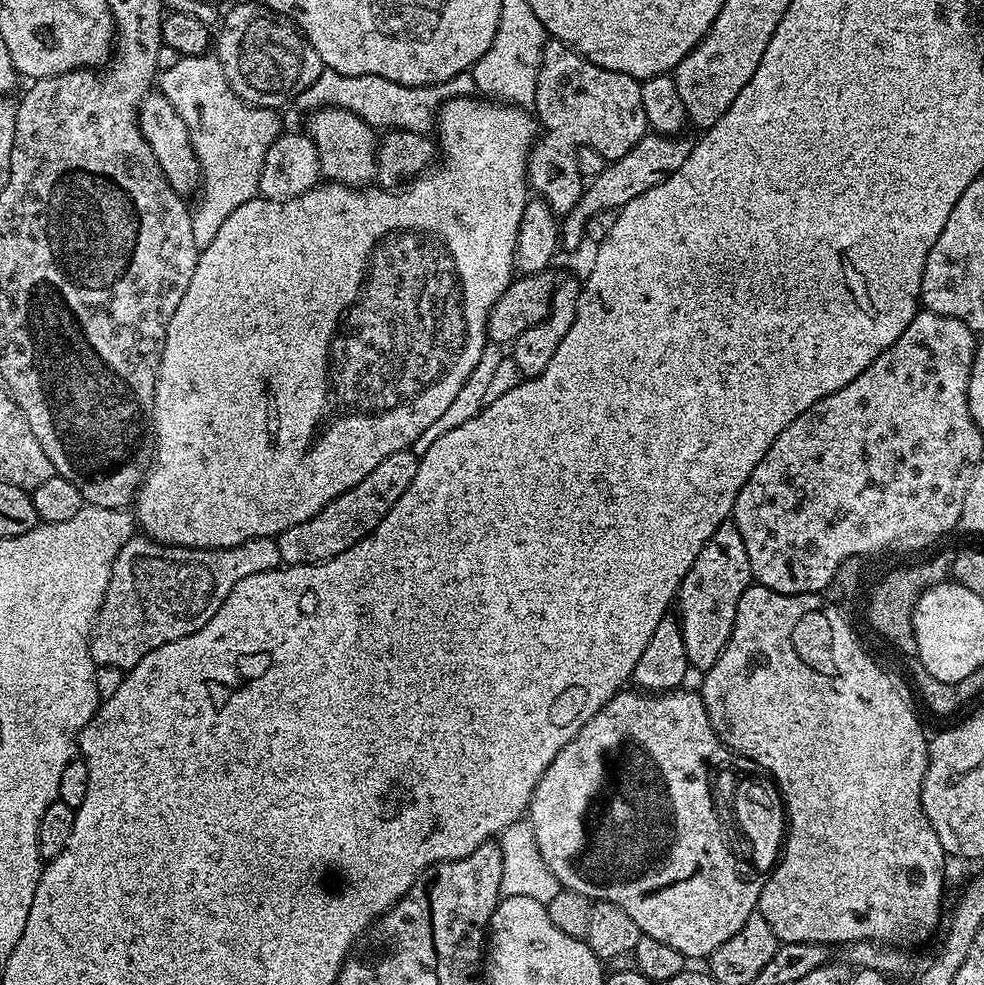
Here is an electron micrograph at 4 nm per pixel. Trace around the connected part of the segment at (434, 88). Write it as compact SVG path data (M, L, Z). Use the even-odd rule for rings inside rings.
M325 70L318 74L318 78L314 78L314 82L310 86L306 86L306 90L302 90L302 94L296 96L294 104L295 107L300 107L304 114L311 114L317 108L341 108L342 110L348 110L350 114L358 114L358 118L362 118L377 130L409 128L411 132L428 134L433 131L436 114L446 101L453 100L459 96L472 96L475 92L476 83L471 71L458 74L441 84L427 84L426 86L414 86L411 88L410 86L402 86L398 82L390 82L390 78L382 78L374 74L355 76L354 74L338 74L331 70Z

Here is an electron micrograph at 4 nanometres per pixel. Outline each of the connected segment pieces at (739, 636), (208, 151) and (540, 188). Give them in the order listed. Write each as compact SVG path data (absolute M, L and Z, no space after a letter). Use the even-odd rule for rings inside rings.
M758 583L749 584L748 588L742 594L742 598L738 598L738 614L734 618L734 630L728 639L728 645L722 650L722 654L718 658L718 662L714 662L714 666L710 666L704 673L704 685L700 691L700 697L704 699L706 706L706 714L712 723L712 729L716 731L716 737L720 739L721 744L736 752L740 756L745 756L748 760L753 760L756 764L761 764L765 768L767 775L771 777L775 785L778 787L783 802L786 805L786 839L783 841L782 855L776 862L776 865L770 872L767 873L766 879L763 881L760 890L760 902L758 905L758 914L762 918L766 918L766 922L770 922L770 930L774 930L777 941L789 944L790 942L814 942L825 946L833 946L832 944L844 944L843 946L851 946L857 942L896 942L892 940L924 940L936 928L936 923L940 920L940 903L944 900L944 860L946 861L946 853L942 850L942 842L938 842L938 834L934 830L934 826L930 826L930 818L926 818L926 814L922 810L922 802L920 795L922 794L922 782L926 774L926 766L928 765L928 742L929 737L924 736L924 728L920 725L920 720L916 717L914 709L908 705L908 700L902 693L896 689L896 684L876 665L876 660L856 641L856 636L852 633L850 625L844 621L844 616L839 612L841 610L835 603L825 599L820 594L782 594L770 590L766 586Z
M215 54L202 56L182 56L180 61L170 70L160 72L158 76L158 92L178 110L182 122L186 122L186 130L190 134L190 142L194 146L194 154L200 163L200 175L202 177L195 197L196 205L191 205L192 229L194 230L194 242L197 246L203 246L214 242L222 222L242 206L242 202L250 202L257 199L260 191L260 175L266 158L266 150L280 136L281 113L274 108L259 108L253 104L247 104L230 86L226 74L222 70L220 60Z
M549 39L542 50L542 62L538 70L538 86L534 116L539 127L548 133L544 136L544 144L533 143L532 153L528 155L528 183L537 197L545 200L557 214L565 214L573 210L586 187L580 181L580 160L576 157L576 147L593 148L605 161L611 162L622 158L649 131L646 122L646 110L642 110L641 81L635 80L614 70L606 70L585 56L579 56L572 48L568 48L560 40Z

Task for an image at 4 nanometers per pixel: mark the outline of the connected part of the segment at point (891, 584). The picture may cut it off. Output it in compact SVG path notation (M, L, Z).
M964 546L948 548L936 556L912 566L902 566L886 573L873 588L866 608L866 616L869 624L877 631L877 635L885 640L888 636L896 638L895 649L898 651L906 644L917 646L913 630L913 608L921 593L930 585L943 583L951 577L956 569L956 556L964 556Z

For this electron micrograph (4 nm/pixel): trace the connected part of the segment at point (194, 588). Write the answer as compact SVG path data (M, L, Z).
M143 534L133 535L132 540L126 542L126 546L122 546L122 550L118 550L118 554L114 558L108 589L104 595L100 613L96 615L96 625L92 627L92 634L88 641L92 660L97 666L104 667L105 664L108 668L135 669L136 665L143 664L145 658L152 655L155 648L167 648L170 642L189 639L198 630L202 630L202 626L206 626L206 622L210 622L210 618L214 618L214 614L218 614L218 606L222 606L222 602L226 602L226 594L230 594L230 590L234 590L234 586L238 586L238 582L242 582L242 578L250 578L250 574L269 572L281 567L281 564L280 551L275 539L271 536L256 536L252 540L247 540L246 543L233 548L183 548L177 544L159 544L156 540Z

